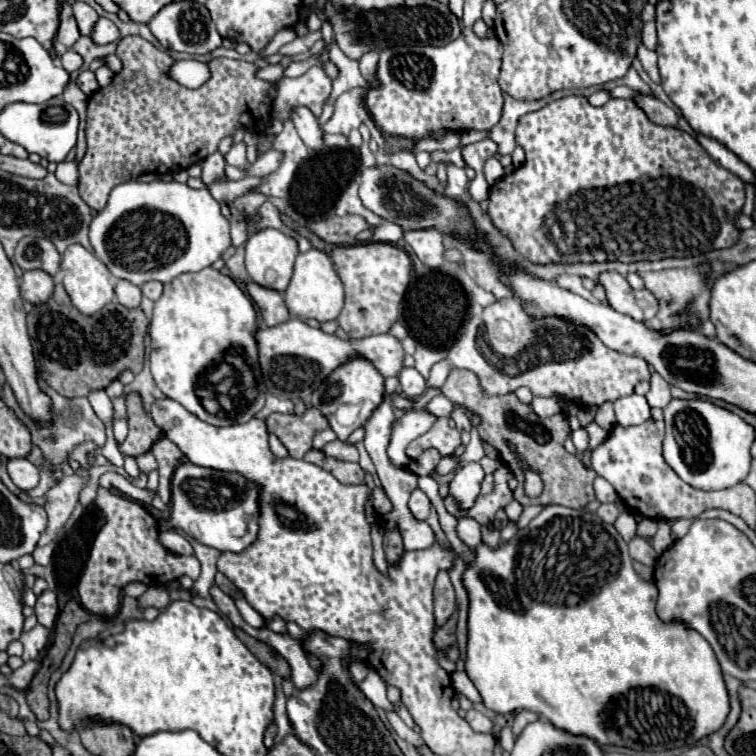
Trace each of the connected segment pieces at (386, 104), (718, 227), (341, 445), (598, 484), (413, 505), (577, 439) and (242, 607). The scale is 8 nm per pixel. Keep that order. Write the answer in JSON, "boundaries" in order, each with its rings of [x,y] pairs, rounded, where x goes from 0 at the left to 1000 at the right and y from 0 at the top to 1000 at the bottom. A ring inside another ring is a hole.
{"boundaries":[[[[622,37],[590,61],[521,61],[503,69],[500,114],[487,119],[484,140],[508,177],[566,183],[577,172],[648,172],[664,151],[664,119],[659,114],[664,87],[664,58],[656,50],[632,50]]],[[[749,127],[733,132],[730,138],[701,148],[688,156],[683,169],[683,190],[693,196],[696,214],[677,230],[669,230],[648,249],[648,272],[646,280],[659,302],[672,310],[685,328],[685,333],[704,344],[704,347],[802,347],[802,344],[820,344],[820,347],[844,347],[844,344],[876,344],[884,339],[921,339],[931,336],[942,328],[963,328],[976,317],[976,302],[971,299],[971,286],[979,283],[984,272],[984,241],[968,230],[966,225],[947,217],[939,204],[923,190],[921,183],[913,177],[892,169],[892,167],[868,167],[862,164],[854,151],[836,135],[823,130],[810,130],[799,140],[786,143],[772,127]]],[[[437,585],[429,590],[429,601],[447,606],[447,608],[460,608],[460,611],[471,611],[474,608],[474,595],[460,587],[460,585]]],[[[788,630],[788,635],[786,635],[786,651],[788,651],[788,659],[794,664],[815,664],[817,661],[815,648],[796,630]]],[[[550,646],[550,648],[545,651],[540,669],[542,669],[542,677],[550,683],[550,688],[558,688],[558,690],[561,690],[561,688],[566,685],[569,661],[566,661],[566,656],[563,656],[556,646]]],[[[765,566],[757,571],[757,585],[765,593],[765,598],[772,598],[778,593],[778,571],[775,566]]],[[[310,791],[310,796],[312,796],[312,804],[315,804],[315,810],[320,812],[320,817],[331,825],[331,828],[336,828],[336,831],[347,831],[352,823],[349,823],[349,817],[323,794],[323,791]]]]}

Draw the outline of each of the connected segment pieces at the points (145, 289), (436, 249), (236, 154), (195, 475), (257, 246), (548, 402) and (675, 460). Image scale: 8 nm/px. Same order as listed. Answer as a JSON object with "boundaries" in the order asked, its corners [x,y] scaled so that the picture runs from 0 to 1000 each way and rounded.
{"boundaries":[[[[193,373],[193,376],[185,378],[185,384],[188,384],[188,389],[190,389],[193,394],[198,394],[198,397],[209,397],[209,394],[214,392],[217,378],[214,378],[212,373]]],[[[542,304],[542,307],[534,307],[534,317],[566,354],[579,354],[587,349],[587,325],[585,325],[582,307]]],[[[317,188],[317,190],[307,193],[304,201],[296,206],[296,212],[299,212],[299,217],[304,217],[304,220],[325,222],[325,217],[328,217],[328,214],[325,214],[325,190]]],[[[246,611],[235,616],[228,630],[225,688],[217,690],[217,701],[238,698],[257,714],[291,730],[320,730],[339,714],[341,706],[341,651],[344,646],[317,627],[288,624]]],[[[349,302],[333,310],[325,320],[325,360],[333,373],[376,386],[386,368],[386,352],[394,339],[389,315],[370,304]]],[[[709,524],[701,534],[704,534],[706,545],[709,545],[712,550],[717,550],[717,553],[722,553],[722,550],[733,550],[733,548],[738,548],[738,545],[743,542],[743,529],[735,529],[735,524],[730,524],[730,526]]],[[[886,529],[878,540],[878,558],[881,577],[876,603],[907,640],[937,651],[984,638],[992,624],[997,566],[979,550],[931,529]]]]}

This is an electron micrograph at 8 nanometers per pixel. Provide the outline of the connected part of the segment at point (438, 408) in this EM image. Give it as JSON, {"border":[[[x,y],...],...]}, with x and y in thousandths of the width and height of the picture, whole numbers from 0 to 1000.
{"border":[[[574,524],[574,526],[561,537],[561,542],[569,545],[571,550],[595,550],[598,537],[601,537],[601,534],[598,534],[593,526],[587,526],[587,524]]]}

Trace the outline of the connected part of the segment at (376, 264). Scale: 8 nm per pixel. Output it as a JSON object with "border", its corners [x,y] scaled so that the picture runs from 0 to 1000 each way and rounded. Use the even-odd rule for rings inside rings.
{"border":[[[489,320],[447,325],[439,333],[439,344],[458,381],[458,399],[444,426],[463,442],[463,447],[513,439],[513,434],[530,418],[532,401],[542,376],[545,347],[540,336],[521,323]]]}

